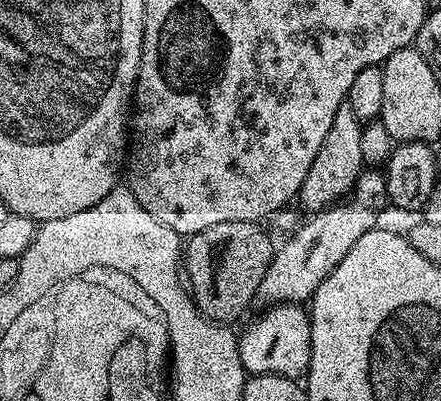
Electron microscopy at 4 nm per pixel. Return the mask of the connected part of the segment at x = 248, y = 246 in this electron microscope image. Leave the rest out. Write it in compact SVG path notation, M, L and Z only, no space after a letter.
M253 220L216 222L216 226L208 226L208 230L200 230L185 241L184 280L194 304L206 319L231 322L250 303L255 303L260 282L276 251L275 241L270 241L262 227Z

